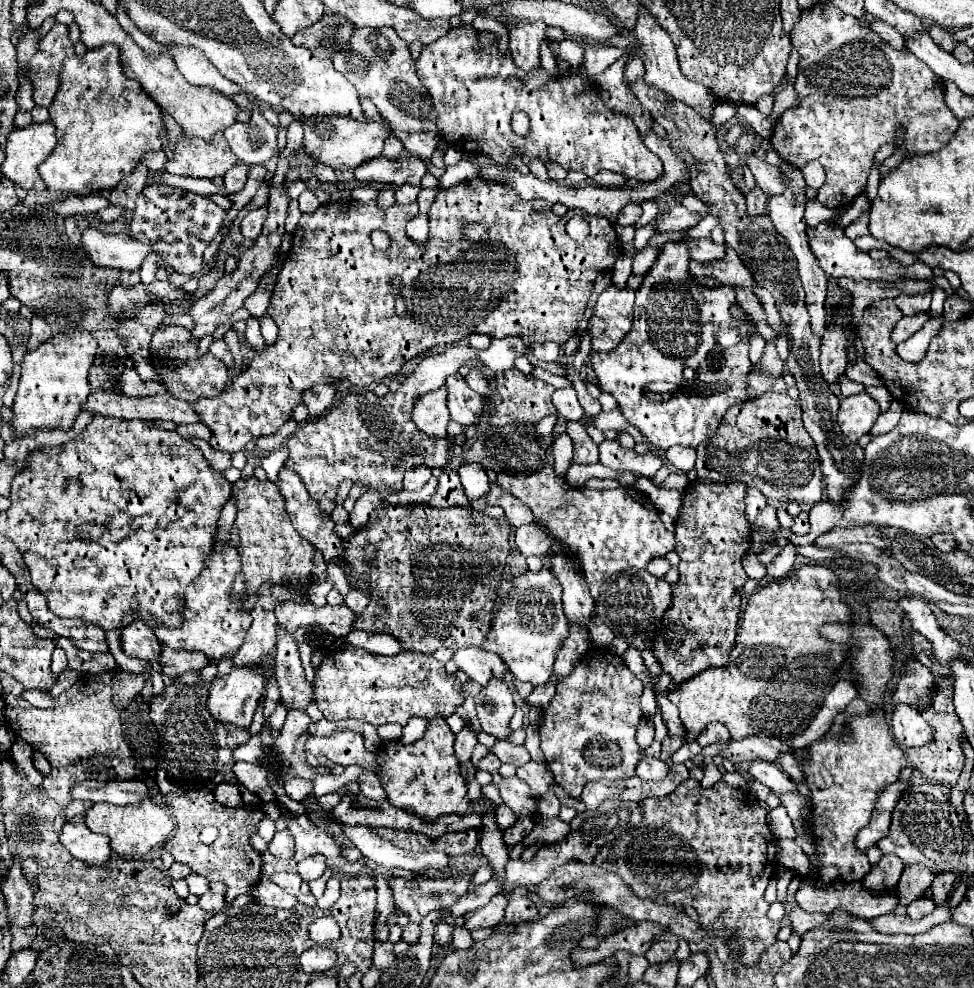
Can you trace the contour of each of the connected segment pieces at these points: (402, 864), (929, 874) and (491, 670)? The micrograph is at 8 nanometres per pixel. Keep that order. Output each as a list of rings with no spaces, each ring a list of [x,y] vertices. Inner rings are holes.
[[[342,826],[346,838],[374,864],[384,866],[388,870],[392,868],[404,868],[410,872],[424,872],[428,868],[434,870],[446,870],[448,868],[448,856],[444,852],[406,852],[402,848],[392,846],[390,842],[382,840],[372,828],[366,826]]]
[[[924,864],[906,866],[896,884],[900,904],[908,906],[912,900],[920,898],[926,892],[926,888],[932,884],[932,880],[934,880],[934,872],[928,866]]]
[[[460,648],[454,654],[454,662],[460,670],[464,670],[474,682],[480,686],[486,686],[492,678],[504,680],[506,678],[506,666],[504,662],[482,648]]]

